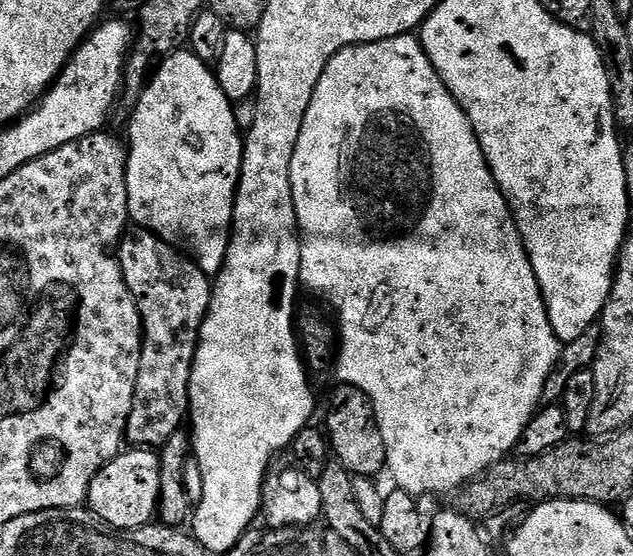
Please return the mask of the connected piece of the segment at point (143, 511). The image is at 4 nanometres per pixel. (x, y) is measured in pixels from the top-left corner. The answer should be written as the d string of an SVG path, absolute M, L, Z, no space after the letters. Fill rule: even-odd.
M127 449L118 455L109 465L93 477L87 490L86 506L100 524L116 531L136 531L138 527L148 526L156 518L159 510L159 490L161 489L161 464L159 456L151 449Z

